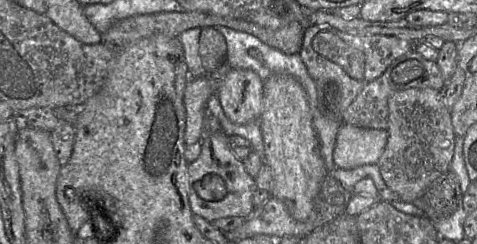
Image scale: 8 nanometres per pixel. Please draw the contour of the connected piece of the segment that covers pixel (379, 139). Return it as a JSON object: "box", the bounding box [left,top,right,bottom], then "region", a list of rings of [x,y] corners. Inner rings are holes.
{"box":[333,124,388,169],"region":[[[342,124],[337,132],[333,152],[335,168],[353,169],[377,164],[388,141],[387,130]]]}

